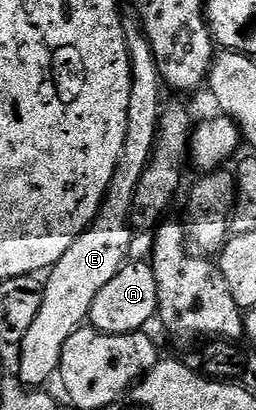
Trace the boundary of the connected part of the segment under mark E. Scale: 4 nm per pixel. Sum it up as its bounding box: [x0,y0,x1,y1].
[17,17,165,388]

